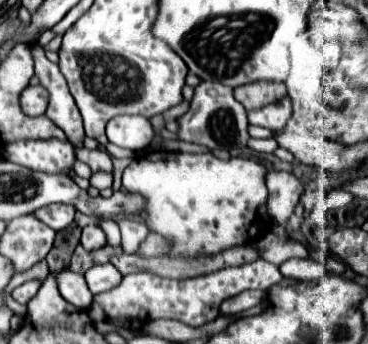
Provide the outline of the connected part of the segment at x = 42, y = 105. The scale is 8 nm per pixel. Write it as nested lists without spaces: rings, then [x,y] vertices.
[[[37,84],[37,86],[27,86],[21,94],[21,108],[25,114],[29,116],[41,116],[47,110],[47,90]]]

